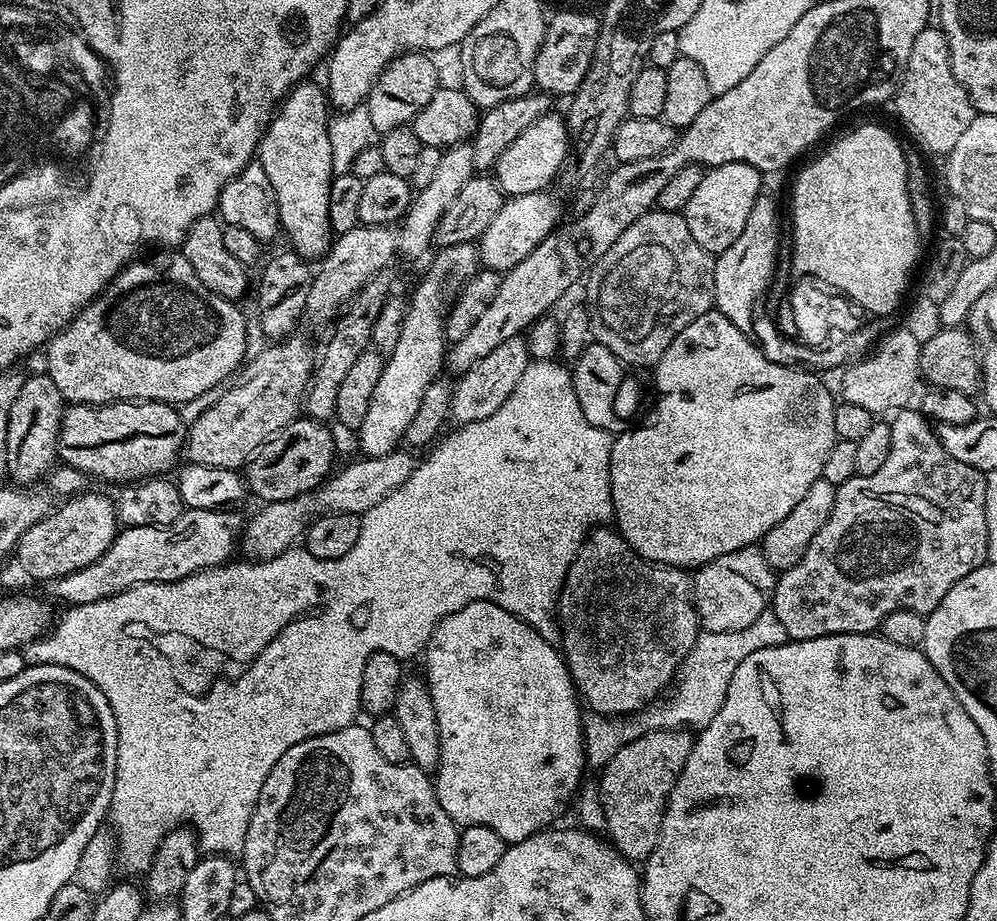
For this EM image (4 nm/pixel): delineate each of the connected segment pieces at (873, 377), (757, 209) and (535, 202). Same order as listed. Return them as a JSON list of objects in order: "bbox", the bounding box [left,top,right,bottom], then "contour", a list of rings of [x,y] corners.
[{"bbox":[839,328,921,414],"contour":[[[900,328],[889,331],[884,339],[879,341],[863,358],[849,363],[847,367],[839,373],[840,392],[843,402],[854,402],[854,406],[863,406],[865,410],[870,410],[874,414],[892,414],[901,408],[907,408],[913,403],[912,395],[916,392],[916,383],[921,383],[920,375],[920,346],[921,337],[916,337],[915,331],[907,332]]]},{"bbox":[714,194,782,334],"contour":[[[761,194],[754,202],[754,210],[750,210],[750,219],[742,229],[742,235],[730,246],[716,256],[714,270],[714,294],[716,295],[715,311],[722,313],[742,334],[752,333],[752,300],[764,288],[764,280],[768,280],[768,268],[772,268],[772,255],[781,251],[782,232],[780,232],[780,216],[776,213],[776,204]]]},{"bbox":[478,191,560,273],"contour":[[[547,191],[521,196],[508,196],[494,214],[494,218],[480,235],[478,247],[485,269],[505,273],[518,262],[522,262],[551,232],[555,232],[560,220],[560,204]]]}]

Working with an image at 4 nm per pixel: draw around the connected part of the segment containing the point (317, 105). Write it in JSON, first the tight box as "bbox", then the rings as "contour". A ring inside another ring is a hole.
{"bbox":[258,78,334,262],"contour":[[[312,78],[294,85],[280,101],[273,118],[260,139],[258,162],[276,191],[280,227],[294,251],[312,262],[332,247],[334,233],[330,224],[330,186],[332,151],[328,137],[330,101],[325,89]]]}

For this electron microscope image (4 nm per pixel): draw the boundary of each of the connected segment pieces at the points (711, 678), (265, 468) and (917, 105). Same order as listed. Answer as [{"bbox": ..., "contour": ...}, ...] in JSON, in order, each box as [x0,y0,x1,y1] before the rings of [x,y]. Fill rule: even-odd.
[{"bbox":[584,611,789,770],"contour":[[[774,611],[763,612],[746,626],[746,630],[733,632],[701,631],[696,637],[694,646],[690,646],[690,654],[680,663],[680,670],[674,680],[676,693],[665,704],[653,702],[647,708],[633,712],[627,716],[601,716],[592,714],[584,721],[584,758],[589,769],[602,770],[630,742],[648,732],[658,732],[662,728],[673,730],[699,730],[714,722],[714,714],[722,710],[722,702],[726,702],[726,690],[730,690],[730,678],[734,678],[734,670],[750,654],[757,650],[766,650],[774,646],[789,643],[786,626]]]},{"bbox":[244,418,336,503],"contour":[[[311,418],[293,420],[283,431],[269,439],[245,465],[244,477],[247,489],[251,493],[253,491],[261,499],[260,501],[268,503],[294,500],[319,487],[335,467],[333,464],[336,456],[336,442],[333,434],[326,427],[328,426],[325,423]]]},{"bbox":[895,27,974,158],"contour":[[[926,27],[918,38],[914,38],[910,58],[900,78],[900,87],[896,89],[895,104],[896,116],[912,135],[917,149],[944,158],[954,150],[954,146],[958,146],[966,126],[970,126],[974,109],[972,97],[960,85],[958,78],[954,78],[948,38],[943,28]]]}]

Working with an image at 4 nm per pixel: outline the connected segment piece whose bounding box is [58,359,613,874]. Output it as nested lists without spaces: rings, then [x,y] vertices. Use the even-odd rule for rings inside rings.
[[[559,359],[532,360],[522,378],[518,378],[518,386],[514,386],[510,398],[506,398],[506,402],[502,402],[502,406],[498,406],[490,418],[461,424],[455,429],[457,432],[449,431],[439,441],[440,448],[433,447],[427,453],[428,460],[422,460],[410,478],[398,486],[398,490],[382,498],[378,506],[360,517],[358,540],[350,552],[340,558],[323,560],[316,558],[304,546],[293,546],[269,560],[244,562],[248,564],[229,562],[174,582],[139,584],[105,600],[69,607],[61,620],[59,617],[58,628],[60,624],[60,632],[64,635],[64,656],[59,657],[58,663],[82,674],[82,678],[90,678],[90,682],[94,682],[94,686],[106,694],[118,726],[118,762],[114,774],[110,824],[112,820],[119,867],[121,864],[128,872],[147,873],[152,865],[152,855],[166,833],[187,824],[194,829],[205,853],[243,853],[246,830],[250,830],[250,818],[254,814],[254,806],[258,806],[258,794],[262,794],[262,785],[270,775],[270,770],[274,770],[278,758],[282,758],[290,746],[298,746],[298,742],[306,738],[330,734],[353,723],[359,717],[356,715],[362,712],[360,695],[366,658],[375,652],[389,652],[402,662],[408,662],[411,656],[419,657],[434,634],[434,626],[438,626],[446,614],[454,614],[470,606],[470,602],[489,600],[502,606],[502,610],[525,620],[531,628],[538,630],[538,634],[542,634],[542,638],[546,638],[546,642],[560,644],[557,612],[564,580],[589,532],[597,526],[607,525],[613,519],[610,490],[613,437],[606,430],[586,422],[586,414],[582,414],[582,406],[578,406],[578,394],[574,394],[572,373],[563,366]]]

